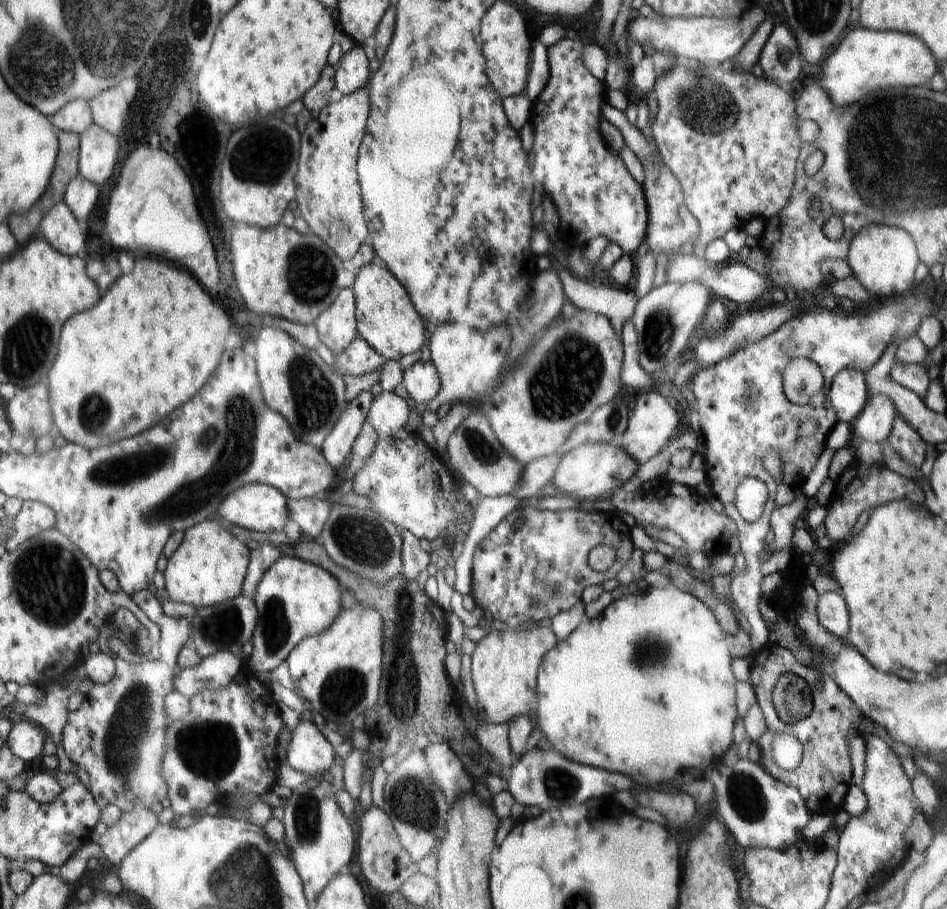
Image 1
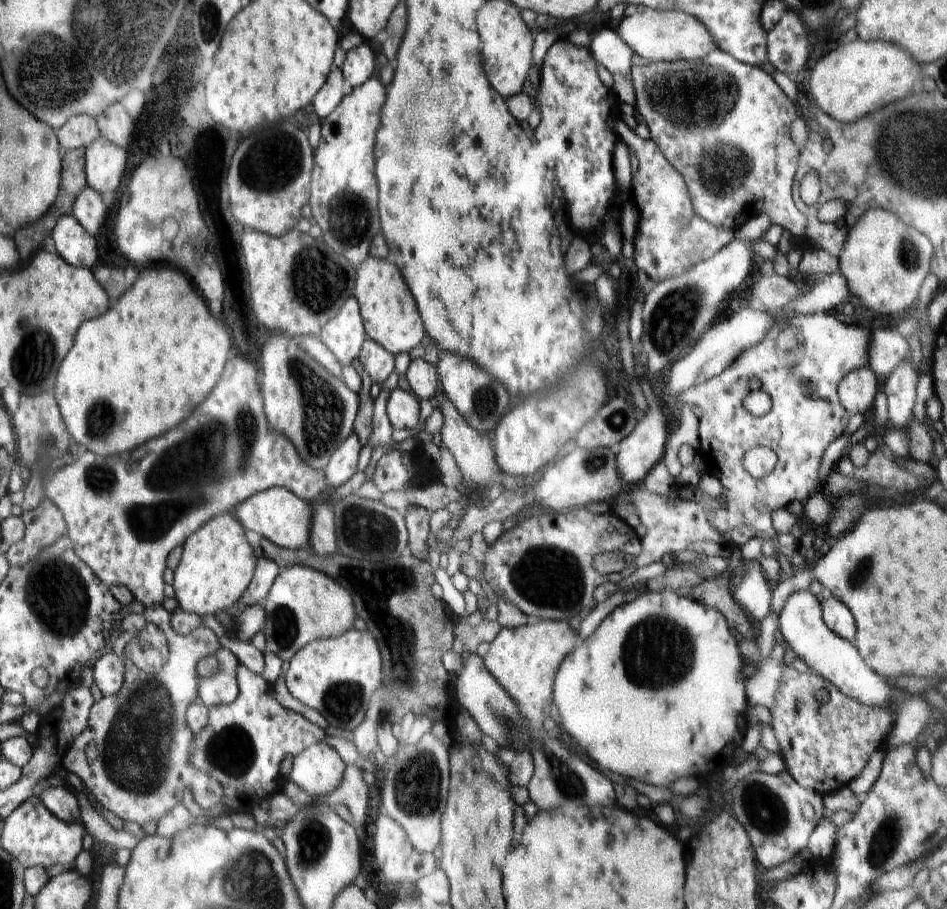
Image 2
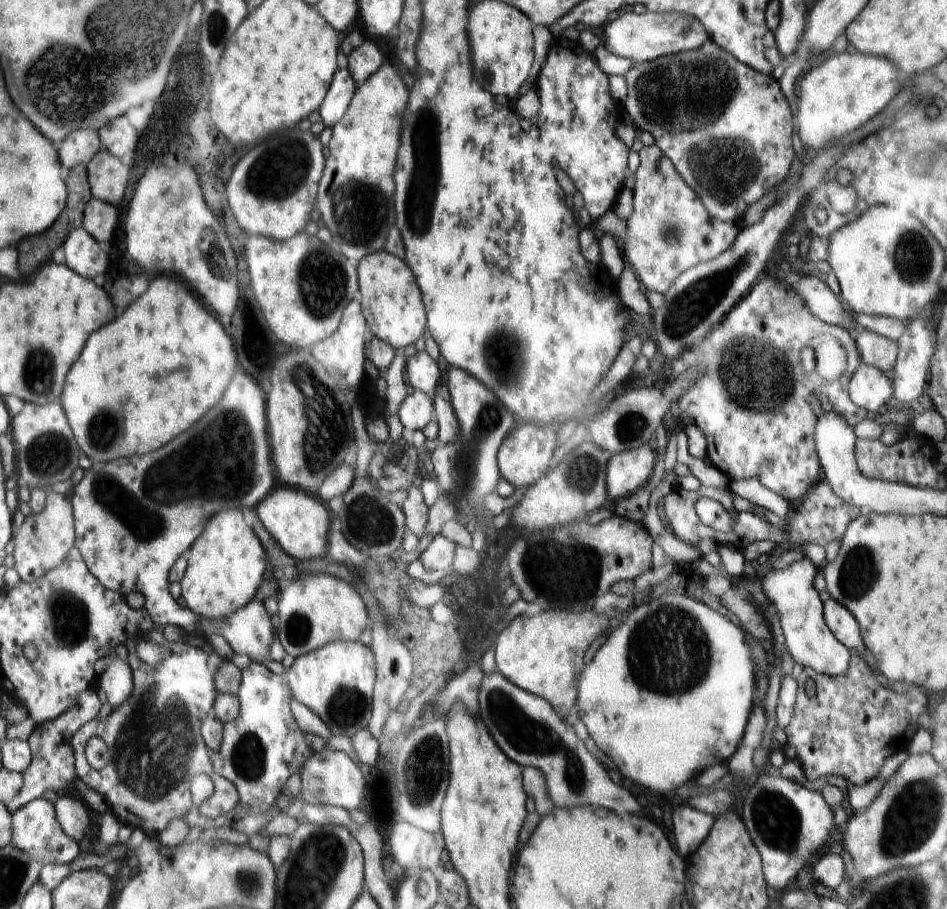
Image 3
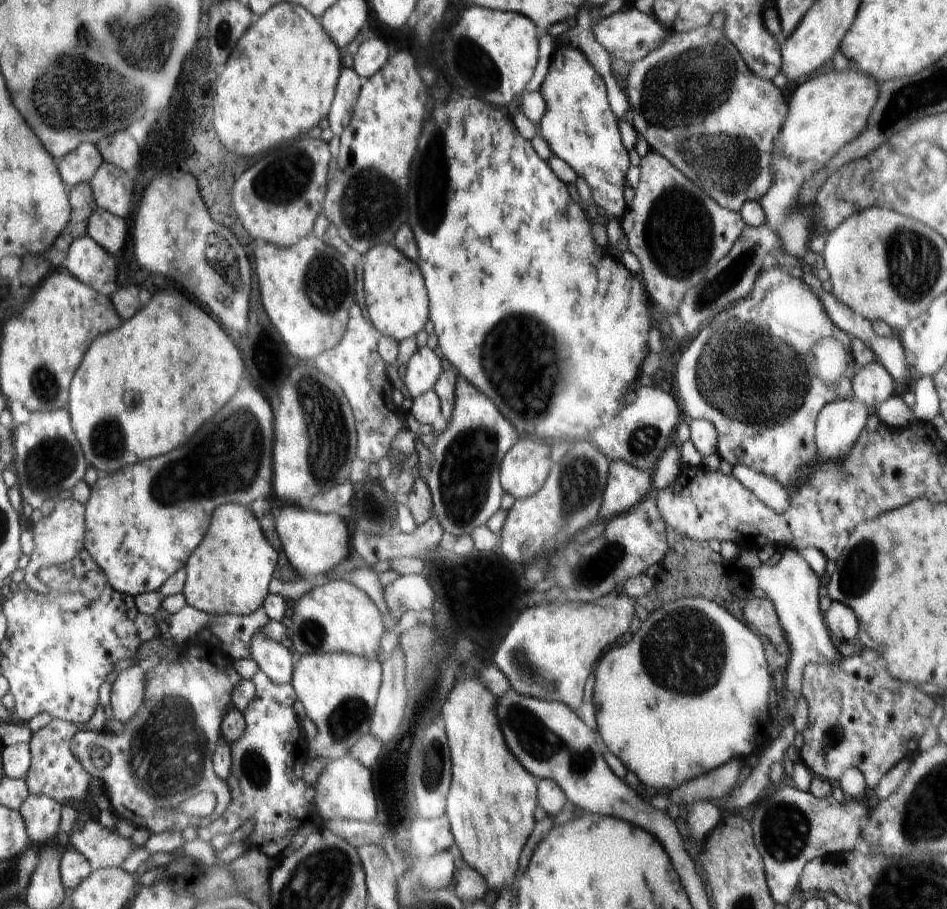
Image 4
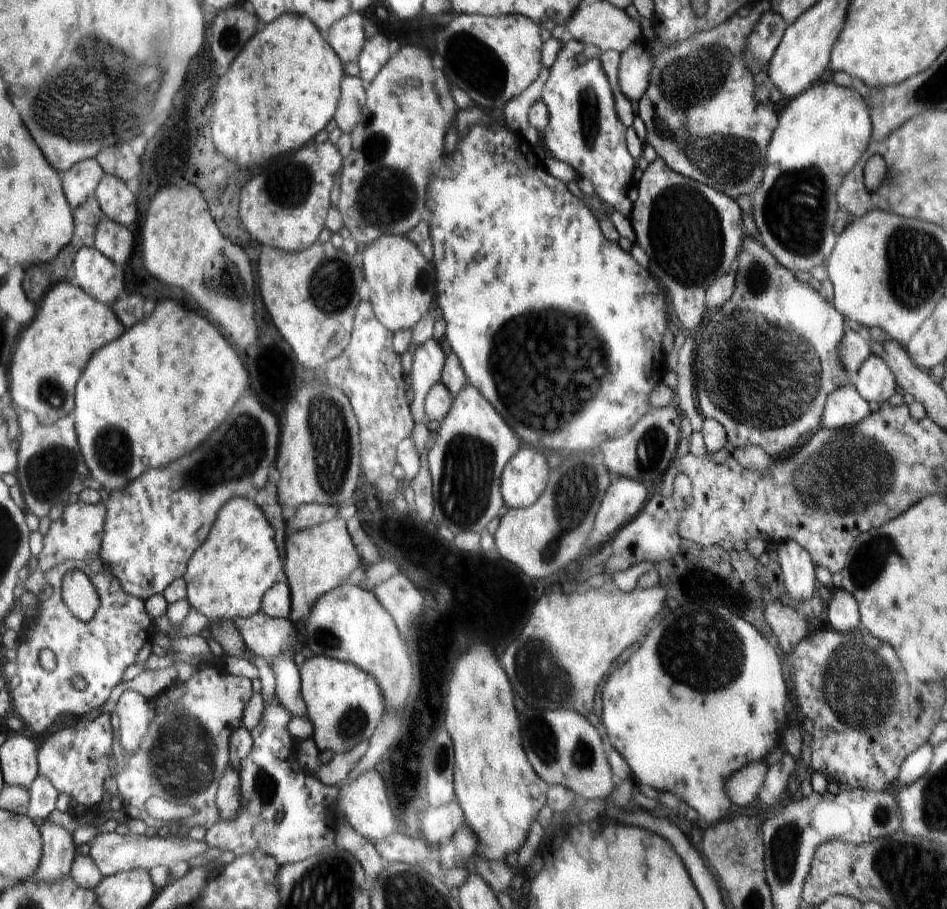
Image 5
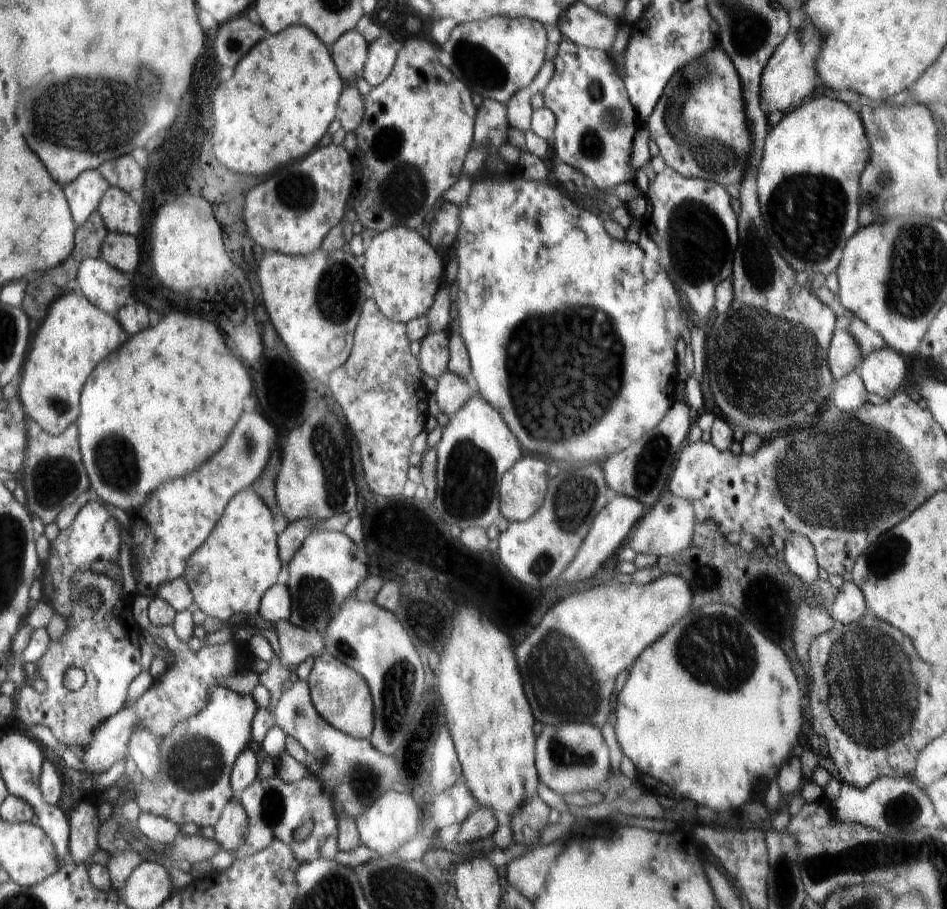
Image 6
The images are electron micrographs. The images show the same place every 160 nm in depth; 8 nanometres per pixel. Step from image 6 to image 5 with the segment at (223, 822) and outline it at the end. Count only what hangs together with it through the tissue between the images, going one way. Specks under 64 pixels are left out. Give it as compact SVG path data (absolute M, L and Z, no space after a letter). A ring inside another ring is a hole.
M229 767L222 774L222 782L219 784L215 799L218 812L223 813L221 820L236 820L240 810L239 774L233 767Z

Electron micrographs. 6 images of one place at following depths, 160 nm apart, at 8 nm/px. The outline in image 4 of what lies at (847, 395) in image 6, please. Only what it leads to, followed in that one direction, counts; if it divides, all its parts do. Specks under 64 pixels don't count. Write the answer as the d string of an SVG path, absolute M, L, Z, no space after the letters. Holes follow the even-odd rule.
M838 400L824 406L815 423L818 460L842 460L852 452L872 411L863 403Z

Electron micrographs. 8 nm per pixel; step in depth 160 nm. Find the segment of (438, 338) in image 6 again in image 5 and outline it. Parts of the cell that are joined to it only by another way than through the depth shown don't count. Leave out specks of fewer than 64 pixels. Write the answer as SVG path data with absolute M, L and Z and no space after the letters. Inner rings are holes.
M433 338L413 346L411 350L414 354L410 373L414 398L409 408L414 422L427 426L431 420L424 412L425 398L430 388L441 381L441 372L447 356L440 343Z

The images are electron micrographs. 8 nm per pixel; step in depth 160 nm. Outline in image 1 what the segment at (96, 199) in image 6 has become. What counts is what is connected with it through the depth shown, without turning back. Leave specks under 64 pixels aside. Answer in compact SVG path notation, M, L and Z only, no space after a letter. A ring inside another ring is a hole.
M71 100L65 104L55 115L50 117L56 132L66 131L81 135L94 123L94 117L91 113L91 105L88 101Z

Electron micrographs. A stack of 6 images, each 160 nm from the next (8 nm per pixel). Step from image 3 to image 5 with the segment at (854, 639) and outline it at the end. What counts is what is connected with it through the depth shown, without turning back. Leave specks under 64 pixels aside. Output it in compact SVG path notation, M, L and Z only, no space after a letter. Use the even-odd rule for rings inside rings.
M844 589L839 590L826 605L828 627L835 631L848 632L861 627L861 614L856 597Z

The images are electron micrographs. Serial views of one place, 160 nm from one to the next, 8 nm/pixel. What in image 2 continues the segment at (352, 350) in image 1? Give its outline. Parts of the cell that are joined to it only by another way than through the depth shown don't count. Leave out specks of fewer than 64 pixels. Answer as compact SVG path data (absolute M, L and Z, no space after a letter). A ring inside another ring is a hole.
M366 338L357 357L373 382L382 385L394 372L395 355L372 339Z

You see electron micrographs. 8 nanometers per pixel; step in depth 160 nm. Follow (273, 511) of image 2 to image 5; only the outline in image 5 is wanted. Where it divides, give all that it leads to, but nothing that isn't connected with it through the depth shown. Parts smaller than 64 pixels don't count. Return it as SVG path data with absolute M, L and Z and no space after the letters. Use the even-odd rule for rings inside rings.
M340 516L298 532L289 532L285 541L286 557L284 572L288 577L291 598L290 614L287 619L300 627L310 616L316 600L331 592L334 588L348 582L348 578L356 568L361 566L357 549L348 535L346 520Z

